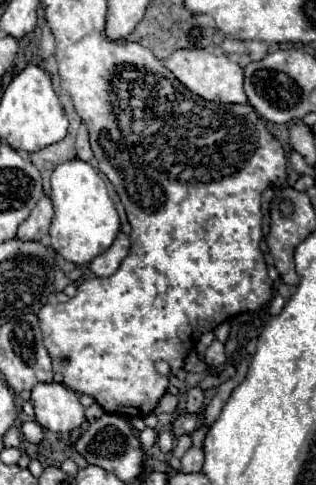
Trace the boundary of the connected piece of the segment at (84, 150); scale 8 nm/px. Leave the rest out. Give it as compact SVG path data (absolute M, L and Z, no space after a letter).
M80 125L78 135L76 135L76 151L78 151L80 159L84 159L84 161L92 159L92 149L90 149L90 143L88 143L88 131L86 131L84 125Z

